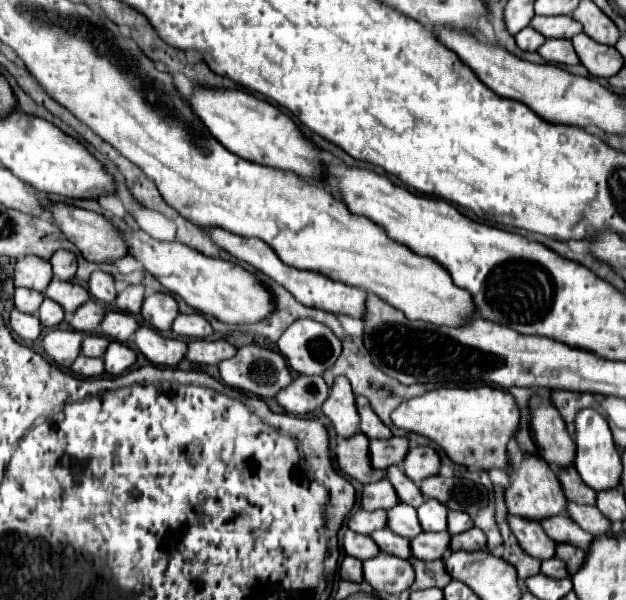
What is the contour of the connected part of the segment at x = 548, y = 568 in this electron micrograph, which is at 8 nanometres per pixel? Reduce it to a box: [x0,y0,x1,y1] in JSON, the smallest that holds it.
[541,558,569,578]

